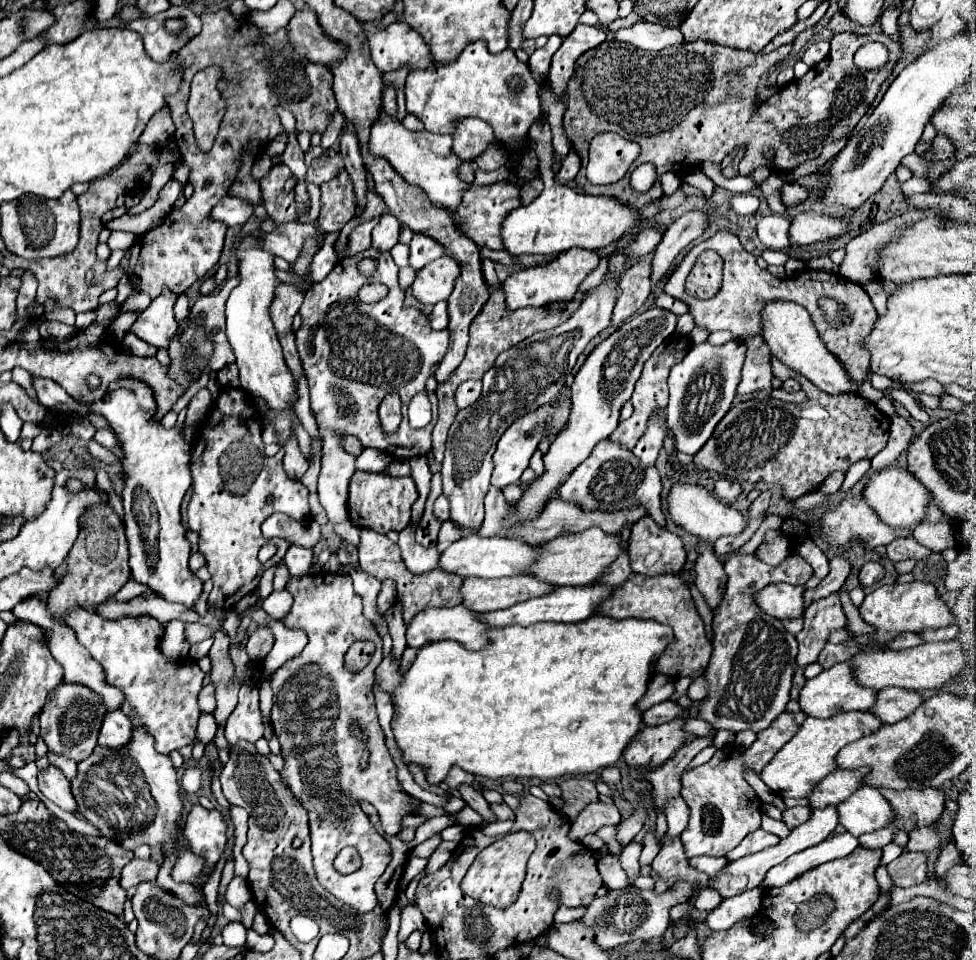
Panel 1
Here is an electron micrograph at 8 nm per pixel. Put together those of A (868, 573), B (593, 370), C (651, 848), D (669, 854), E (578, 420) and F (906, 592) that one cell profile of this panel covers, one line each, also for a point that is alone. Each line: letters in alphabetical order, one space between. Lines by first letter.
A
B E
C
D
F

